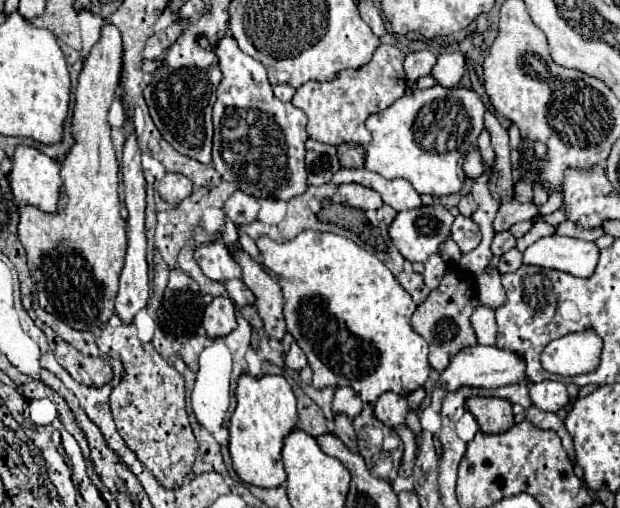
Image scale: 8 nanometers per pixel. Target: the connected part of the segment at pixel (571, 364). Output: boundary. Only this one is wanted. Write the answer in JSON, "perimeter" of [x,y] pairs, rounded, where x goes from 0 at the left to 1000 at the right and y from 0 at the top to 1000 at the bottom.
{"perimeter":[[[955,650],[913,657],[890,669],[874,693],[874,720],[881,732],[903,740],[932,740],[958,732],[968,717],[974,673]]]}

